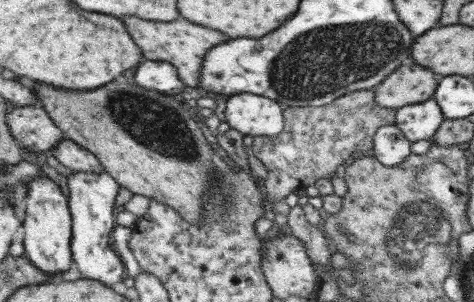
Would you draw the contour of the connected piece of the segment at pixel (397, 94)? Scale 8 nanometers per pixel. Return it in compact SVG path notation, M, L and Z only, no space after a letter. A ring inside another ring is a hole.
M417 63L396 68L374 87L375 102L385 108L401 108L433 98L440 81L432 70Z

